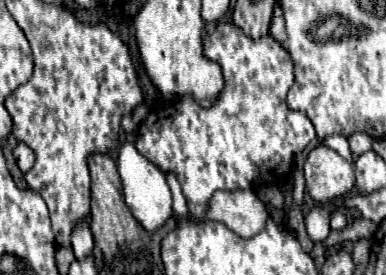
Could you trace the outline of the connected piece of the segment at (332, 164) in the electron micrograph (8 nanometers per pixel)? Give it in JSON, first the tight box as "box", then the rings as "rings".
{"box":[304,144,354,202],"rings":[[[318,144],[304,164],[306,188],[316,202],[328,202],[348,194],[354,186],[352,166],[332,148]]]}

